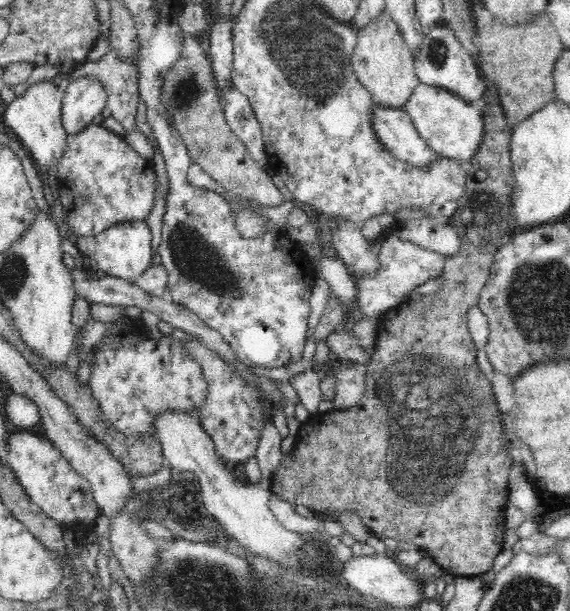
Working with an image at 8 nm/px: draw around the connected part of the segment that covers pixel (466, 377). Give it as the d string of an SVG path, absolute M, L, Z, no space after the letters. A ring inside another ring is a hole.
M477 66L481 79L485 82L485 92L481 96L485 102L481 111L483 116L483 135L475 155L467 164L467 184L464 196L460 198L456 212L449 218L443 220L456 229L460 236L462 249L452 257L445 257L445 266L442 280L438 288L430 294L425 294L416 300L404 301L398 307L388 310L377 322L376 344L373 348L370 364L364 369L366 374L365 391L362 398L354 406L346 409L332 408L329 411L311 415L302 422L300 432L295 437L294 456L284 456L282 464L278 466L278 474L274 476L271 483L271 492L276 493L280 499L293 505L305 506L318 513L329 513L334 511L338 514L344 511L356 511L361 522L368 527L372 535L379 539L393 538L397 541L405 541L411 547L418 548L427 557L432 558L438 566L446 573L456 577L473 577L486 574L493 569L496 557L504 550L504 533L506 530L506 508L510 505L510 476L519 471L515 466L514 458L508 450L509 437L504 433L504 425L500 418L500 410L495 401L492 382L488 375L482 372L478 365L478 349L470 334L468 316L470 310L479 301L482 289L488 282L489 266L500 244L507 239L508 228L512 218L509 208L511 205L510 195L513 189L513 176L511 160L509 157L509 144L511 141L512 127L504 121L504 112L499 101L499 89L496 88L495 79L488 66Z

